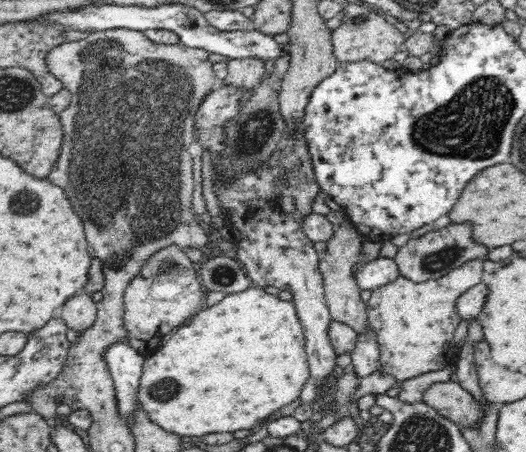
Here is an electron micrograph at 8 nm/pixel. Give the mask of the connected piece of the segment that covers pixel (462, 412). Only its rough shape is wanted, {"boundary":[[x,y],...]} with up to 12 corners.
{"boundary":[[453,379],[427,388],[423,402],[459,427],[477,427],[484,406]]}

